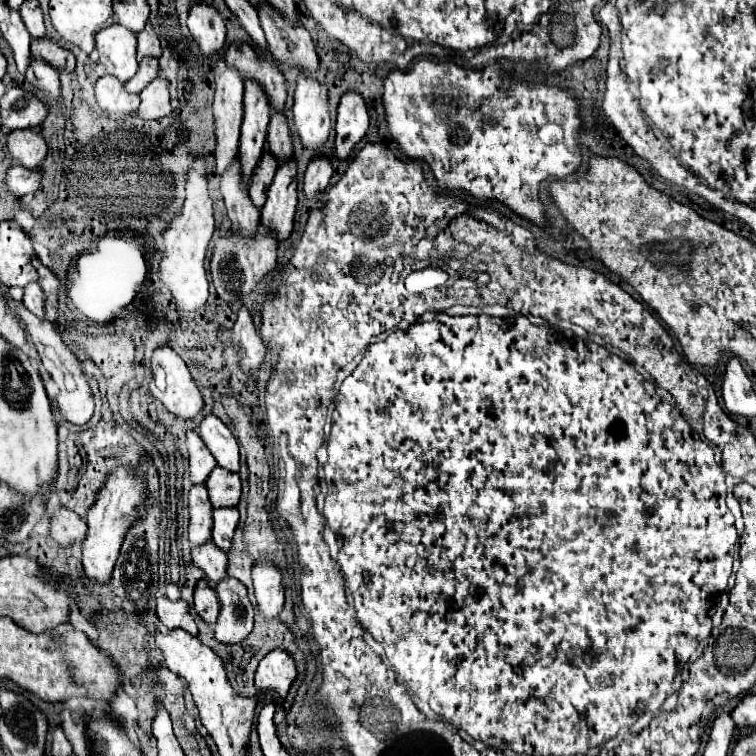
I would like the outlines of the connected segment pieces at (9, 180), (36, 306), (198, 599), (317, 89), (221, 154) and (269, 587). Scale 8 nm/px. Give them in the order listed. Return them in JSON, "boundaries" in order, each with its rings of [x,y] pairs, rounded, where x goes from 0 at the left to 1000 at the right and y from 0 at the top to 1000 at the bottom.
{"boundaries":[[[[16,218],[8,226],[5,245],[21,263],[26,263],[26,261],[32,261],[37,255],[45,255],[53,247],[53,224],[40,229],[37,224],[29,224],[26,218]]],[[[37,374],[32,380],[32,396],[29,398],[48,419],[58,419],[58,388],[56,388],[50,374]]],[[[265,766],[259,771],[257,806],[270,819],[270,824],[283,824],[288,816],[288,790],[283,790],[283,779],[272,766]]],[[[397,99],[394,115],[389,120],[386,149],[397,189],[407,197],[426,200],[426,192],[434,187],[437,176],[431,115],[413,102]]],[[[286,78],[283,86],[283,99],[286,99],[286,123],[283,123],[283,157],[286,157],[286,224],[288,231],[294,231],[312,210],[315,205],[315,187],[317,187],[317,168],[320,168],[320,155],[323,155],[323,107],[304,91],[296,78]]],[[[336,745],[333,769],[347,813],[352,819],[368,816],[376,803],[376,774],[370,755],[360,745]]]]}

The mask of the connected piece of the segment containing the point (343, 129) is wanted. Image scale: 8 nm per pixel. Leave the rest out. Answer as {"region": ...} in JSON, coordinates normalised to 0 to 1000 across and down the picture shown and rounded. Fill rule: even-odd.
{"region":[[[460,120],[447,139],[447,160],[444,160],[444,210],[458,213],[468,194],[481,184],[487,173],[487,144],[481,131]]]}

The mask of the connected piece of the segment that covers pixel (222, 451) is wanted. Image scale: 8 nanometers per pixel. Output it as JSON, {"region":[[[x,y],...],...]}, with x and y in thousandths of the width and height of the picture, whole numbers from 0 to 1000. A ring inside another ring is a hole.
{"region":[[[275,549],[267,554],[267,560],[262,562],[262,575],[267,578],[270,589],[278,594],[291,618],[302,623],[315,623],[317,618],[315,586],[307,570],[286,549]]]}

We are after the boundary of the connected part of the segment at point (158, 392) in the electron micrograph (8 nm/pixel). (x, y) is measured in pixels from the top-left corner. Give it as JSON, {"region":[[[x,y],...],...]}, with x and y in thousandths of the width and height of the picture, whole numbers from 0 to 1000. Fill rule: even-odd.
{"region":[[[214,456],[209,462],[204,462],[201,467],[201,503],[197,509],[198,520],[214,530],[214,536],[235,549],[235,552],[243,552],[243,554],[254,554],[265,541],[267,541],[267,522],[246,485],[246,480],[241,478],[241,472],[235,472],[235,467],[222,459],[222,456]]]}

